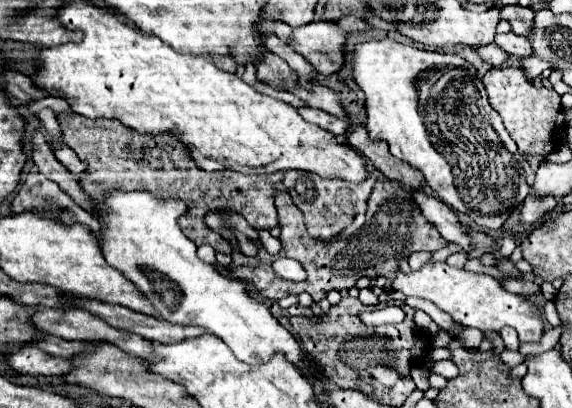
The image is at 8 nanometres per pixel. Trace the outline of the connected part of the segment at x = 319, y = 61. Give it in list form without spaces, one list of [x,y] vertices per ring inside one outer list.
[[[309,22],[307,26],[293,28],[291,36],[287,38],[287,46],[293,48],[297,54],[301,54],[319,74],[333,74],[343,64],[345,38],[347,38],[347,34],[331,22]]]

